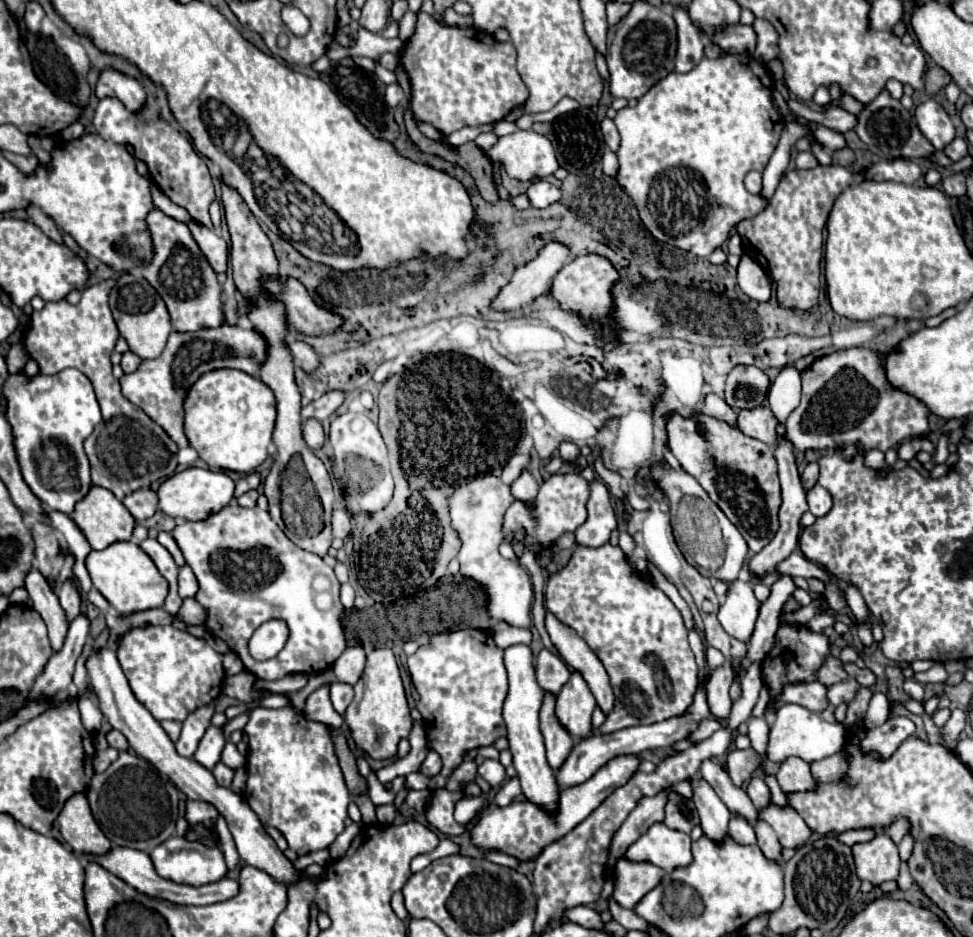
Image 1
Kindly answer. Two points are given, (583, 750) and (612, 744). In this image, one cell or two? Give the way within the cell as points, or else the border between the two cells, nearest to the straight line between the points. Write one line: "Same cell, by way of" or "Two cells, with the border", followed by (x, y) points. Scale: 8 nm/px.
Same cell, by way of (612, 750)

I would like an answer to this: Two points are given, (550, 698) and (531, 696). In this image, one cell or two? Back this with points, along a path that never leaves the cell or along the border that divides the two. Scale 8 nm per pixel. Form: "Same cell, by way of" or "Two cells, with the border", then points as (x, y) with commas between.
Two cells, with the border (544, 691), (542, 706), (539, 712), (540, 731), (542, 732), (544, 738), (548, 763), (550, 764), (550, 767), (552, 767), (553, 770), (555, 770)

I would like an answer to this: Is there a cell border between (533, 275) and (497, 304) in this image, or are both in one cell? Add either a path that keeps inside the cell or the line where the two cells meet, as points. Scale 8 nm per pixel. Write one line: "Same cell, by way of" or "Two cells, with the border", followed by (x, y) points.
Same cell, by way of (516, 292)

